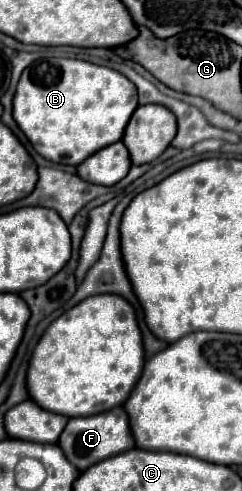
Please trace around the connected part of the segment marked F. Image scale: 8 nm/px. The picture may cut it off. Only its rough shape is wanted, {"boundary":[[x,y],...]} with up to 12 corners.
{"boundary":[[124,407],[74,417],[62,451],[80,471],[134,447]]}

